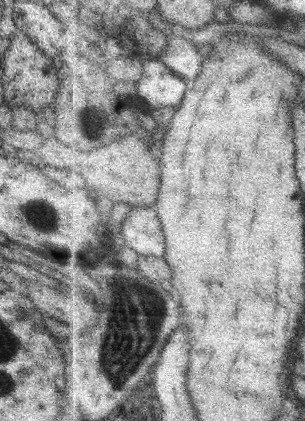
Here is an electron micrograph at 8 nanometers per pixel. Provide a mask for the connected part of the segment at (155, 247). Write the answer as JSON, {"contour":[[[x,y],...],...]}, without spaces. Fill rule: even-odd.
{"contour":[[[135,207],[121,230],[126,244],[139,256],[166,258],[168,238],[157,207]]]}

